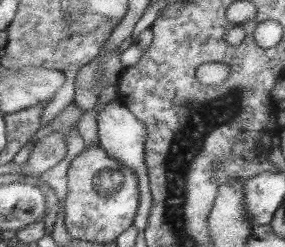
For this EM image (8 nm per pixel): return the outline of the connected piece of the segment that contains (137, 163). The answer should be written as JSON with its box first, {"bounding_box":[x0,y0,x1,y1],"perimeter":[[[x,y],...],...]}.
{"bounding_box":[99,96,155,231],"perimeter":[[[119,96],[114,102],[99,114],[100,140],[102,147],[112,156],[112,159],[123,161],[127,167],[137,171],[141,179],[141,206],[140,214],[136,218],[135,228],[139,231],[146,231],[150,225],[150,218],[155,203],[152,189],[152,174],[147,165],[147,143],[149,131],[147,124],[135,116],[135,113],[124,105],[123,97]]]}

